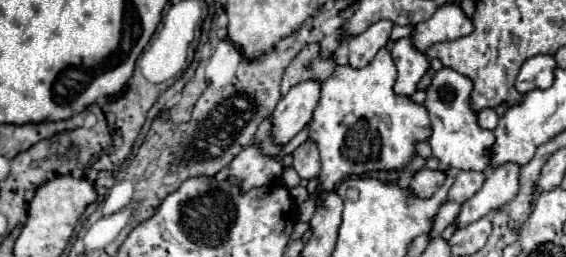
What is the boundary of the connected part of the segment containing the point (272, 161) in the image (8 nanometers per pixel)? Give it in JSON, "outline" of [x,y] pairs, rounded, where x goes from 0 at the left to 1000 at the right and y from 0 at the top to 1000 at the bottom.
{"outline":[[[445,553],[406,638],[406,693],[424,708],[428,739],[466,724],[498,693],[498,630],[488,607],[463,599],[459,568]]]}

